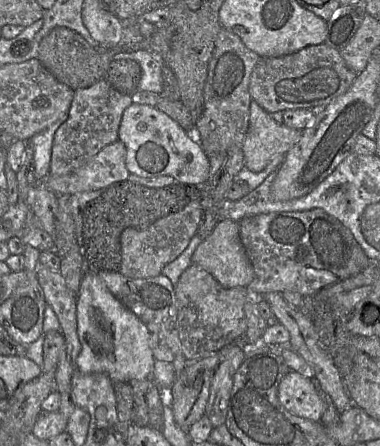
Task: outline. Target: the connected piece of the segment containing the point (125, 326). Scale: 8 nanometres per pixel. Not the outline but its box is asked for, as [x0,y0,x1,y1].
[75,270,154,382]

